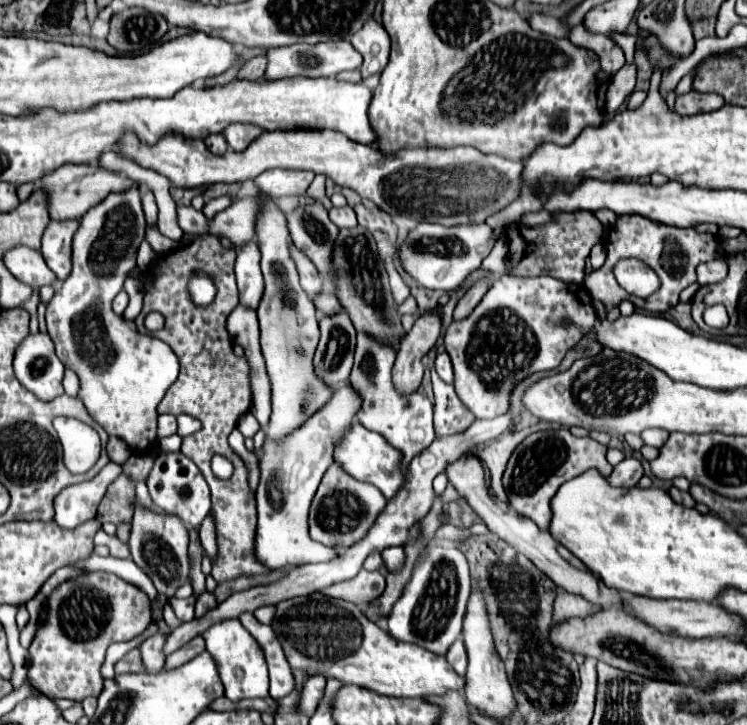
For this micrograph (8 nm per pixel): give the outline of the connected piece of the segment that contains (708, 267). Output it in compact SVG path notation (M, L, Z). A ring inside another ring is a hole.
M718 259L718 261L710 261L710 263L702 263L698 269L698 283L700 285L712 285L712 283L720 283L722 279L726 279L726 261Z

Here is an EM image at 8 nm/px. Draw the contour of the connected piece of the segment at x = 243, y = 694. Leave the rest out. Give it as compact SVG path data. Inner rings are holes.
M230 619L226 623L218 623L218 627L210 627L204 639L206 639L206 651L216 661L220 679L226 689L226 697L230 701L268 697L268 669L266 669L264 653L258 641L242 627L238 619Z

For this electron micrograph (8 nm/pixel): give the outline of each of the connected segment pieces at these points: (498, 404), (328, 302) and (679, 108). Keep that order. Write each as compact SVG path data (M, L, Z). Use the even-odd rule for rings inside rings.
M502 275L466 319L450 323L444 345L454 365L454 389L476 419L504 415L516 383L536 371L556 369L562 363L566 351L596 323L596 311L590 299L592 295L584 285L562 283L548 275ZM562 317L570 319L572 325L562 327L558 323Z
M320 293L316 299L314 299L314 305L316 305L316 309L320 311L320 313L324 313L324 315L336 315L338 311L344 311L342 309L342 305L338 303L338 297L336 295L328 295L328 293Z
M690 91L686 95L676 95L674 109L680 115L698 115L698 113L708 113L724 107L726 101L722 95L702 95L698 91Z

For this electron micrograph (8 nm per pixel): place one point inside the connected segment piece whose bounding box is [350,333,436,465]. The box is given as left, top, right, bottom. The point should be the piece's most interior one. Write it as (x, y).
(405, 422)

